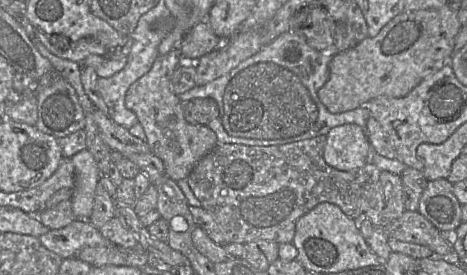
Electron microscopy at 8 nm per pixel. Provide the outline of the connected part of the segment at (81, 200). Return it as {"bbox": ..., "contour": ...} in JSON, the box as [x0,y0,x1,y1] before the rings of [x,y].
{"bbox":[71,149,98,220],"contour":[[[84,149],[71,158],[75,167],[75,186],[72,190],[72,212],[76,220],[88,220],[93,209],[98,169],[93,155]]]}

